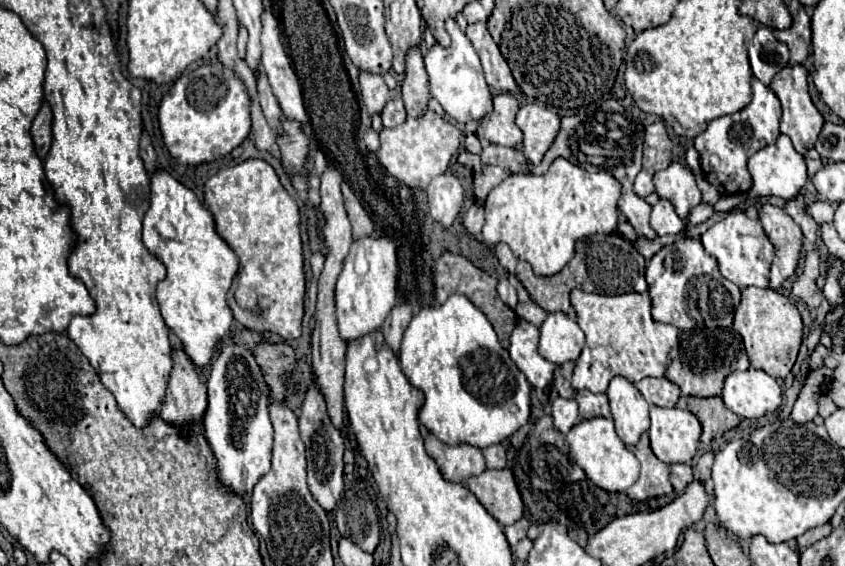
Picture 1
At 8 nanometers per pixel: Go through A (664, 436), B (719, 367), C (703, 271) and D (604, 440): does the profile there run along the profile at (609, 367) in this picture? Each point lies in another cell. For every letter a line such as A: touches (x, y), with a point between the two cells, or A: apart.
A: apart
B: touches (678, 344)
C: touches (664, 323)
D: apart

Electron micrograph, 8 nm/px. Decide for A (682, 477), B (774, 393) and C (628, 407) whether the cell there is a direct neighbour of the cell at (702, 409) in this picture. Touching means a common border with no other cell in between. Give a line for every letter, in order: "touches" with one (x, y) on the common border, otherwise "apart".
A: apart
B: touches (730, 409)
C: apart

